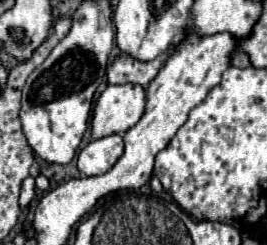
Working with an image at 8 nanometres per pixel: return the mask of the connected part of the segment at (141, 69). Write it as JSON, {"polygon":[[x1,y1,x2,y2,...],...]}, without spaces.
{"polygon":[[171,45,165,53,161,53,153,61,137,61,135,57,131,57,127,53,121,53,107,67,107,83,109,85,133,83,133,85,141,85,147,89,149,83,153,81,153,77,157,77,161,65,171,57,173,49,175,49,175,45]]}

